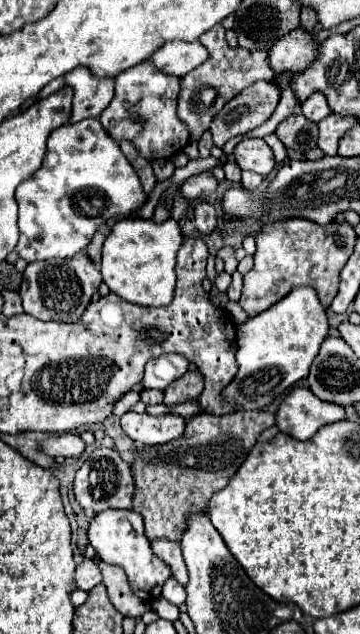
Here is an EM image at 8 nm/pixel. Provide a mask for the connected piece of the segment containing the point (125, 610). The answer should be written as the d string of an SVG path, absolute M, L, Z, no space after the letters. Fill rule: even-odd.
M101 560L99 568L103 574L103 584L107 586L111 604L123 616L141 618L141 614L145 614L149 610L149 606L145 602L141 602L141 598L135 598L135 594L131 592L131 586L127 582L127 574L121 570L121 566L113 566L113 564L107 564Z

